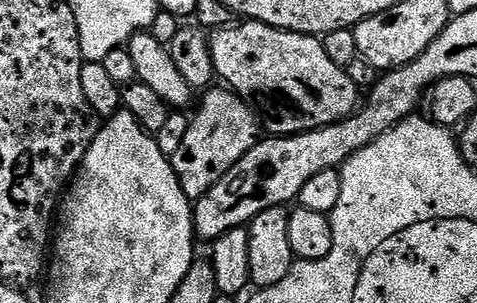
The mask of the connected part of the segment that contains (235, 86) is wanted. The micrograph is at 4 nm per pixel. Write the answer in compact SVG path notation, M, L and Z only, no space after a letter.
M243 20L238 24L210 35L215 73L226 89L255 111L268 135L320 130L355 113L361 102L360 87L349 80L344 67L329 60L318 37L278 30L264 22Z

